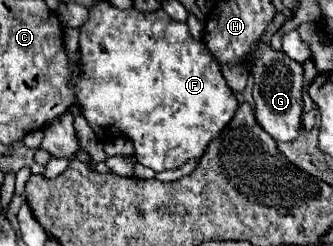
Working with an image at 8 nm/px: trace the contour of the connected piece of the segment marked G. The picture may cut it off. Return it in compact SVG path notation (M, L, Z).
M263 42L257 44L257 48L247 56L247 68L251 68L251 74L255 78L253 86L253 98L255 98L255 118L261 124L261 128L271 134L275 140L291 142L297 138L301 130L301 90L303 90L303 66L289 58L281 50L273 50L271 46L265 46Z

